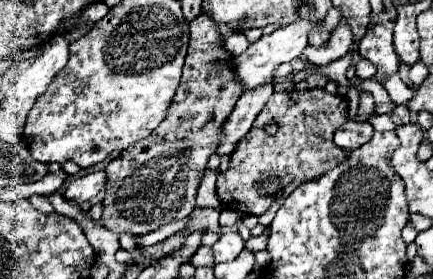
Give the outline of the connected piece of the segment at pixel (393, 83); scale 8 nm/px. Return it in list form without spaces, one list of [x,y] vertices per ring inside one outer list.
[[[399,75],[389,77],[387,83],[383,81],[383,87],[387,89],[389,97],[391,97],[395,103],[405,103],[405,101],[413,99],[413,95],[415,95],[415,89],[413,89],[413,87],[407,87],[407,85],[399,79]]]

